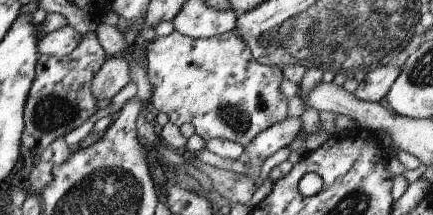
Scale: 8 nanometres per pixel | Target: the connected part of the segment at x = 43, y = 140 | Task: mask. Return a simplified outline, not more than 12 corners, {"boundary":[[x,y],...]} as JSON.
{"boundary":[[95,31],[37,55],[21,144],[44,150],[96,112]]}

